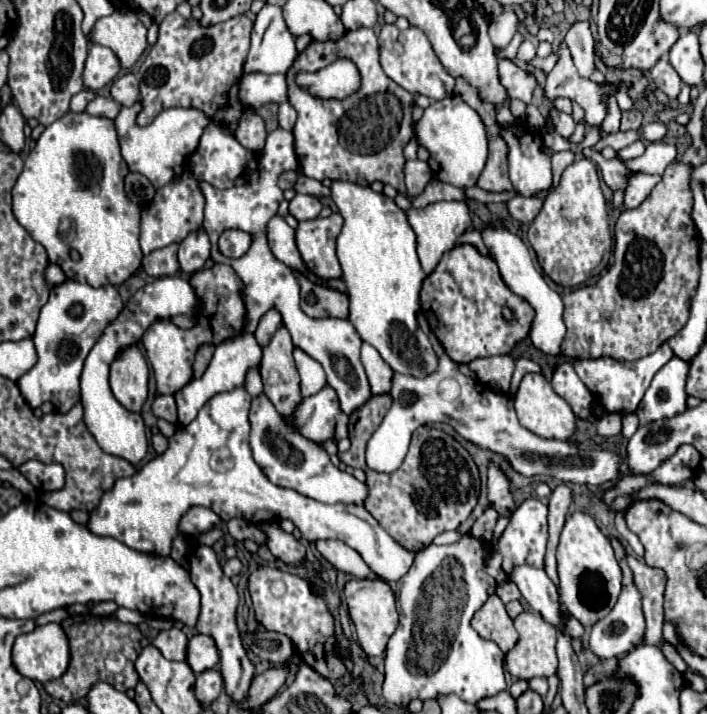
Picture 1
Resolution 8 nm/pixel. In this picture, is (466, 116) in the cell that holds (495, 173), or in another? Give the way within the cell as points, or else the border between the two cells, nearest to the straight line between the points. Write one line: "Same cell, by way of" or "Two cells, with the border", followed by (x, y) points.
Two cells, with the border (453, 94), (458, 95), (464, 103), (467, 103), (478, 113), (487, 133), (488, 156), (477, 185)

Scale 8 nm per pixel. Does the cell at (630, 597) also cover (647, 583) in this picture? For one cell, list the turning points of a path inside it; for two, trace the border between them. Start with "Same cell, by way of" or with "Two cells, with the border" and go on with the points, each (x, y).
Two cells, with the border (633, 582), (634, 585), (636, 585), (636, 587), (638, 588), (638, 591), (640, 591), (642, 609), (644, 612), (646, 622), (646, 632), (643, 642)

